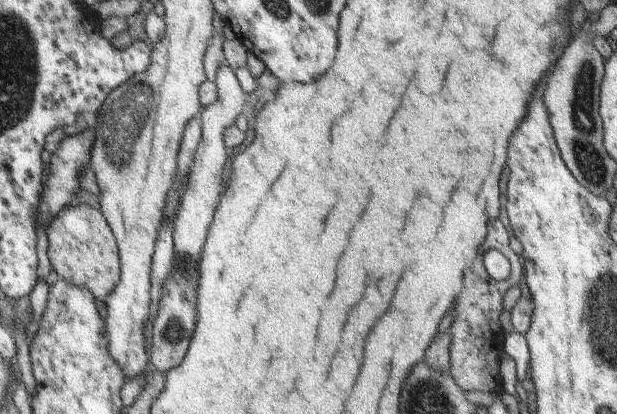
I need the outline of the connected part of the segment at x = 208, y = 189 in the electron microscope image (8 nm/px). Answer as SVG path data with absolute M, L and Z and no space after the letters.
M225 62L218 68L215 80L217 98L213 104L200 109L200 139L197 145L192 167L188 172L188 178L184 193L182 194L176 217L172 222L173 259L172 268L181 275L186 272L185 267L190 261L200 262L202 248L208 233L217 204L221 197L222 185L225 184L227 164L230 161L230 153L224 148L222 131L234 124L237 115L244 110L247 95L241 91L237 83L238 72L234 72Z

